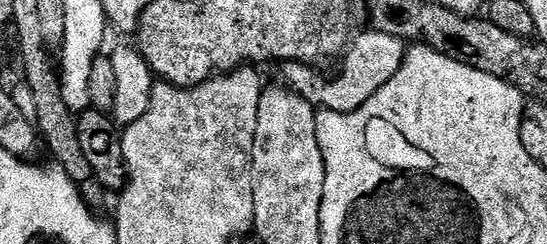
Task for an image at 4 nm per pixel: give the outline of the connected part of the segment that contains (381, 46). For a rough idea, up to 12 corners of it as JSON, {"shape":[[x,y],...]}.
{"shape":[[371,28],[344,51],[340,75],[320,86],[305,62],[279,67],[317,108],[362,108],[394,80],[404,39]]}

